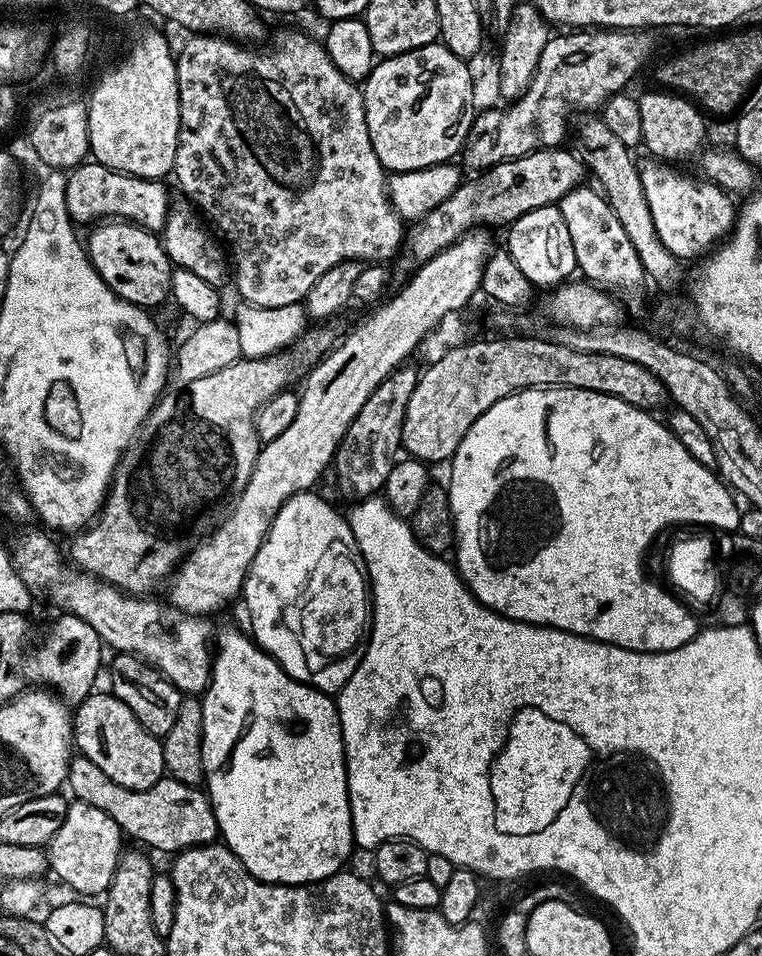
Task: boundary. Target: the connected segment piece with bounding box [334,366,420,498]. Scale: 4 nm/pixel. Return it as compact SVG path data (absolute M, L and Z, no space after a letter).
M408 367L395 368L377 386L374 394L366 398L366 406L358 410L354 422L350 422L342 442L336 447L334 457L336 484L346 495L356 496L352 498L377 495L383 489L393 463L401 451L400 435L404 425L406 406L410 402L410 394L414 394L414 386L420 380L420 372Z

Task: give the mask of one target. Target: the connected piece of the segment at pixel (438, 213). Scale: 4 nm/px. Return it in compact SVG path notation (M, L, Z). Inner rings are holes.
M567 147L543 148L501 164L493 168L485 168L473 180L465 179L442 202L442 206L434 206L430 214L415 221L407 229L406 243L395 261L396 268L403 274L411 274L434 258L442 250L446 250L454 242L458 242L467 232L483 229L484 224L504 224L510 226L522 214L530 214L530 210L538 210L542 206L559 205L571 188L581 187L586 169L577 153Z

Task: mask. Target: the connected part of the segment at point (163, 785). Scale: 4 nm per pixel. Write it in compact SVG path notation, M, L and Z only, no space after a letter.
M76 754L68 761L66 788L75 799L90 806L98 806L98 810L106 810L106 814L110 814L110 818L118 822L121 833L129 841L137 840L140 843L137 845L148 850L157 848L160 852L175 854L186 848L211 844L218 836L211 800L199 787L191 784L165 778L146 790L135 792L106 778L106 774L102 774L102 770L98 770L98 766L90 762L90 758Z

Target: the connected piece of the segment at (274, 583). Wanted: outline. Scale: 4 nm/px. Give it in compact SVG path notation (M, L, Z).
M309 490L299 492L297 496L291 496L290 499L280 507L278 514L274 518L268 532L264 535L262 546L258 550L258 554L254 554L254 562L250 566L250 570L244 579L244 587L242 589L242 601L248 607L248 620L252 623L251 635L257 644L273 656L282 666L282 670L287 676L292 676L300 681L301 684L308 684L312 688L316 688L320 692L329 694L339 693L341 686L350 678L350 674L354 674L354 670L358 666L358 662L364 656L364 645L368 642L368 634L370 631L370 621L365 618L364 612L370 607L370 596L367 591L364 592L356 584L323 584L323 580L361 580L365 579L364 559L356 545L354 534L350 530L347 519L343 515L336 513L336 508L332 504L327 504L320 496L315 496L315 491Z

